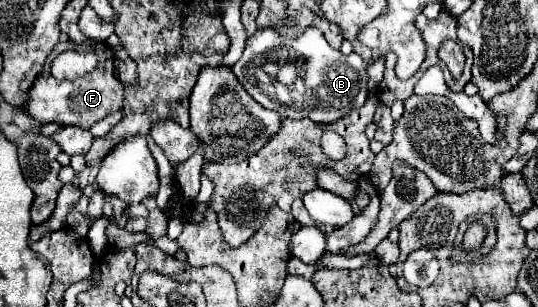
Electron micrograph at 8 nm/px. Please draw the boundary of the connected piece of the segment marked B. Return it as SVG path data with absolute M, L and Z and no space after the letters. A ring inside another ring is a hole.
M271 28L257 30L247 38L245 52L233 68L235 78L255 102L291 120L303 120L309 116L317 124L331 124L347 116L351 110L361 108L367 100L367 72L361 56L345 56L341 50L331 48L317 28L307 28L297 40L283 38ZM267 46L285 46L289 54L295 52L295 60L279 66L277 74L269 76L263 72L263 54L267 56Z

